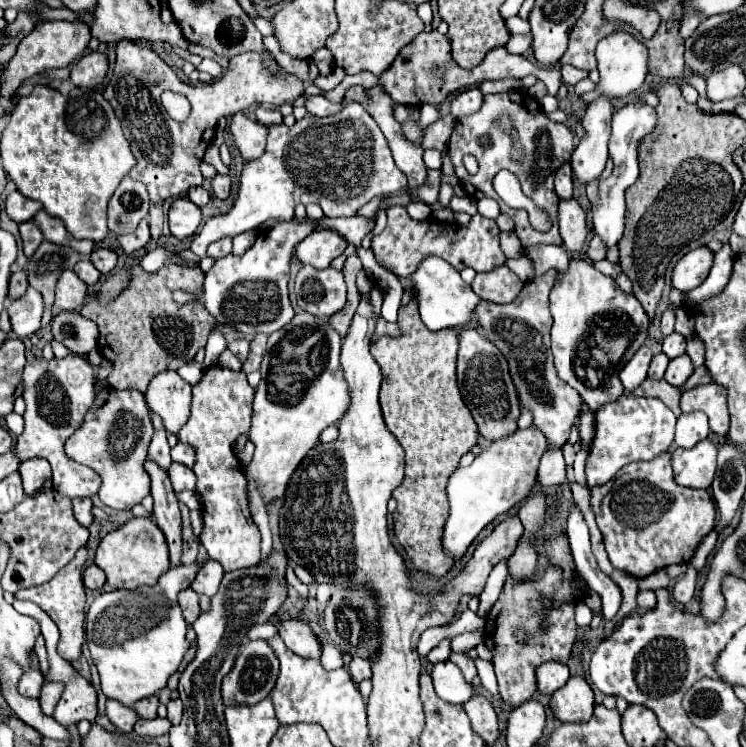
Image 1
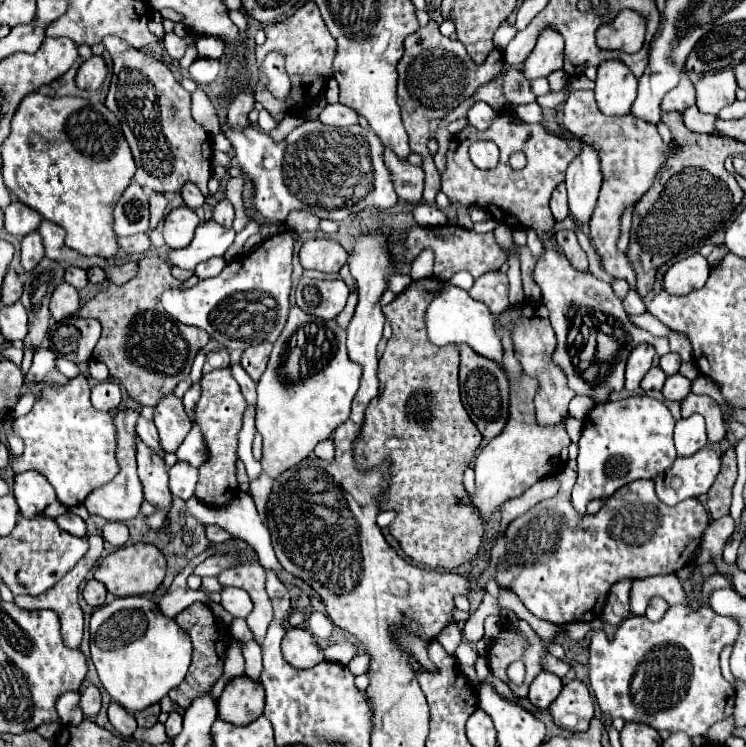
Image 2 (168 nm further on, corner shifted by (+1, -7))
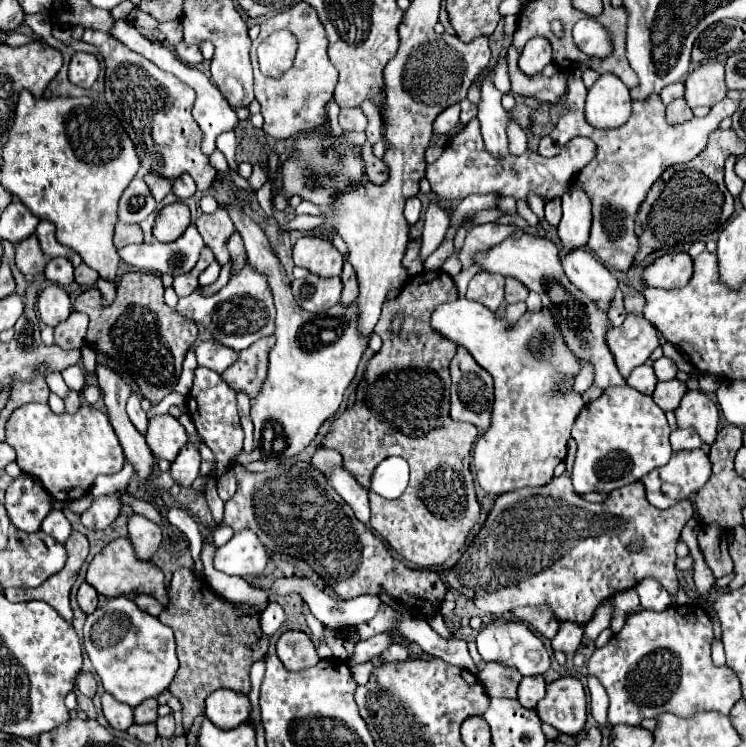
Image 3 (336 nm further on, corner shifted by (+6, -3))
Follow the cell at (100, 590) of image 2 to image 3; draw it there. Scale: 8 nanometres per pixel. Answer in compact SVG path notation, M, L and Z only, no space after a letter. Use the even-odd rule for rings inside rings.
M83 583L77 591L77 603L85 615L93 613L97 609L97 591L91 585Z

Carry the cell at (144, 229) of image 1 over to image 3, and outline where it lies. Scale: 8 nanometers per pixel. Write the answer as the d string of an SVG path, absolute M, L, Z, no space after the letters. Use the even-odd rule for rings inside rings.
M117 223L115 227L115 247L121 249L129 243L143 243L143 233L139 225L125 225L125 223Z

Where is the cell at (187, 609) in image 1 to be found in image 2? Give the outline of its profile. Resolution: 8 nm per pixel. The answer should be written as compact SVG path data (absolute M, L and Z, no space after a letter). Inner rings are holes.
M194 603L194 605L190 605L188 609L184 609L182 613L178 613L178 617L174 617L176 619L176 623L190 635L190 639L192 639L192 647L194 647L194 653L192 653L192 665L190 665L190 669L188 669L188 675L184 677L184 681L178 685L178 687L174 687L170 693L168 693L168 697L174 701L174 703L178 703L180 707L188 707L190 705L190 701L192 701L192 697L194 695L198 695L198 693L202 693L202 691L208 691L218 679L220 679L220 675L222 675L222 665L224 665L224 653L226 653L226 639L222 639L222 643L218 643L220 641L220 623L218 623L218 619L212 615L212 611L206 607L206 605L202 605L202 603Z

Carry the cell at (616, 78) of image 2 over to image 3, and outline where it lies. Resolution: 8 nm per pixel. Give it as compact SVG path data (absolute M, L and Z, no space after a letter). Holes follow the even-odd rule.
M605 73L587 93L585 101L585 119L595 129L617 129L631 115L631 97L625 83Z

